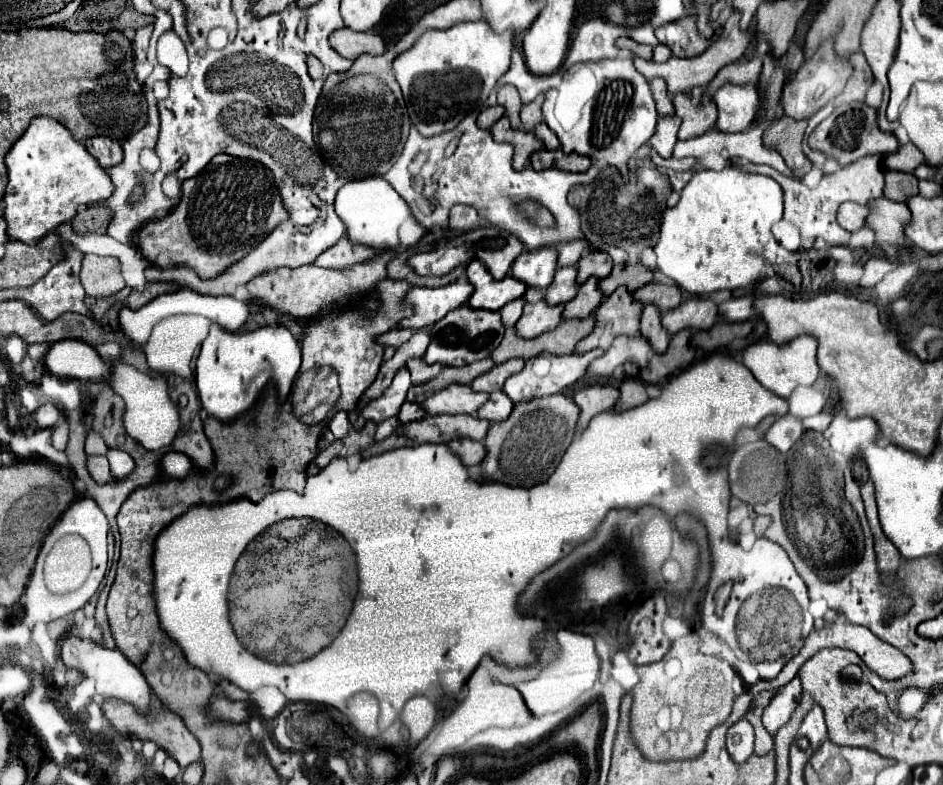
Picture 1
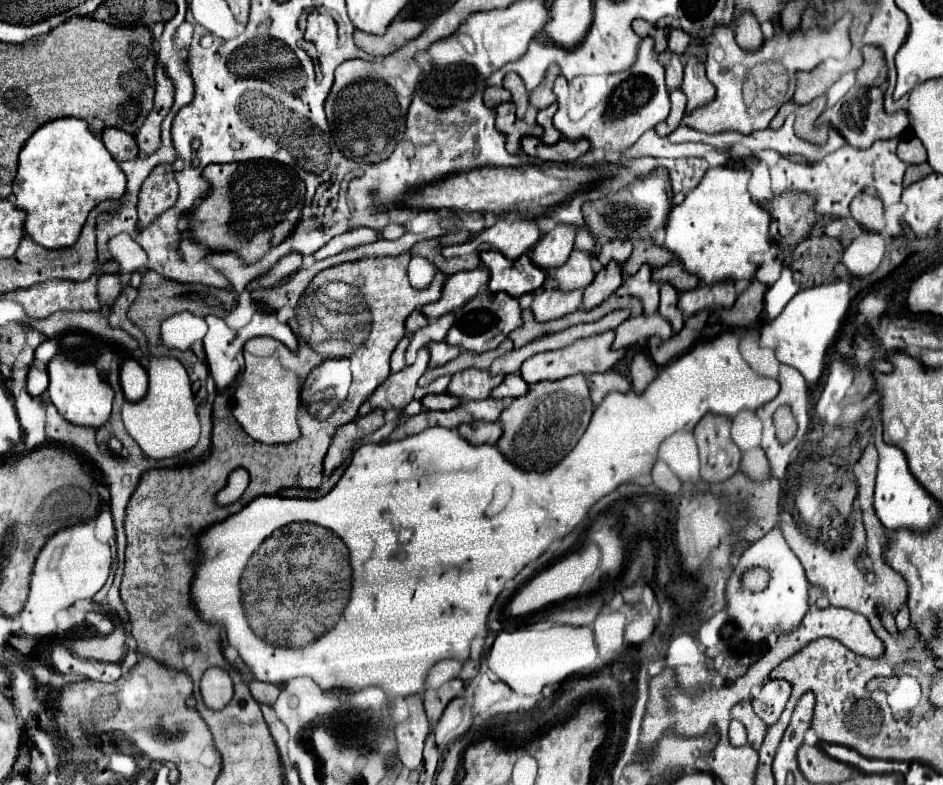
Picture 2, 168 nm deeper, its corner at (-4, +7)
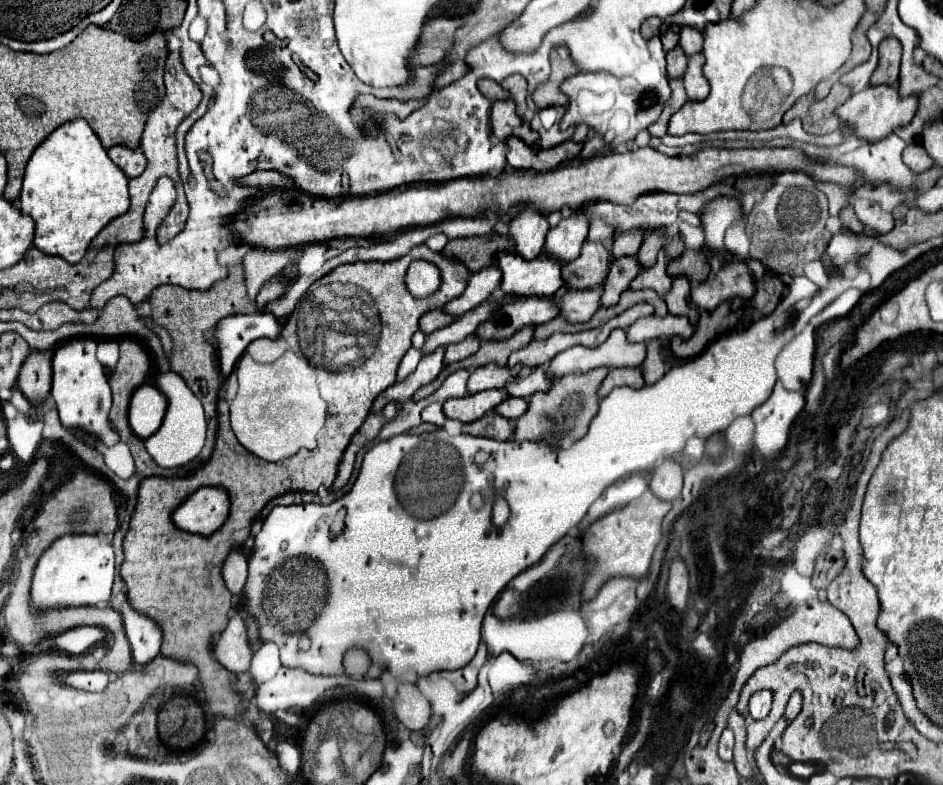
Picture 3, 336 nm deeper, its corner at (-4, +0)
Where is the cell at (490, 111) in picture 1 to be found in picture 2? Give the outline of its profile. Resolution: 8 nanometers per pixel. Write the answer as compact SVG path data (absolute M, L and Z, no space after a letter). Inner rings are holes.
M487 88L485 90L485 106L491 106L491 108L497 108L499 104L503 102L509 102L511 100L511 94L505 90L505 88Z

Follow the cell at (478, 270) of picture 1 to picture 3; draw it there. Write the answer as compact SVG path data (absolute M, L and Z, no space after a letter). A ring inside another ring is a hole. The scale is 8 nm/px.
M501 253L497 257L503 271L501 289L517 297L551 297L563 287L561 261L551 261L547 253L527 261L517 253Z

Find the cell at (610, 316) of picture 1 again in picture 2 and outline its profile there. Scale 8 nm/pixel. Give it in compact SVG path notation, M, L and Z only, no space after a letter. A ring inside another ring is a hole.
M641 266L635 276L625 278L617 288L615 296L633 296L639 298L643 306L643 316L651 316L659 306L659 284L651 282L651 266Z

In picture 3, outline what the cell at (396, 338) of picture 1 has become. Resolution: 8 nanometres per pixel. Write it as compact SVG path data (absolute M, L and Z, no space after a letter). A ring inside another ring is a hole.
M435 309L435 311L429 311L429 313L425 313L421 317L419 327L421 327L421 331L425 335L429 335L429 333L433 333L437 329L443 329L443 327L451 325L453 321L455 321L455 317L451 317L449 313L443 313L443 309Z

